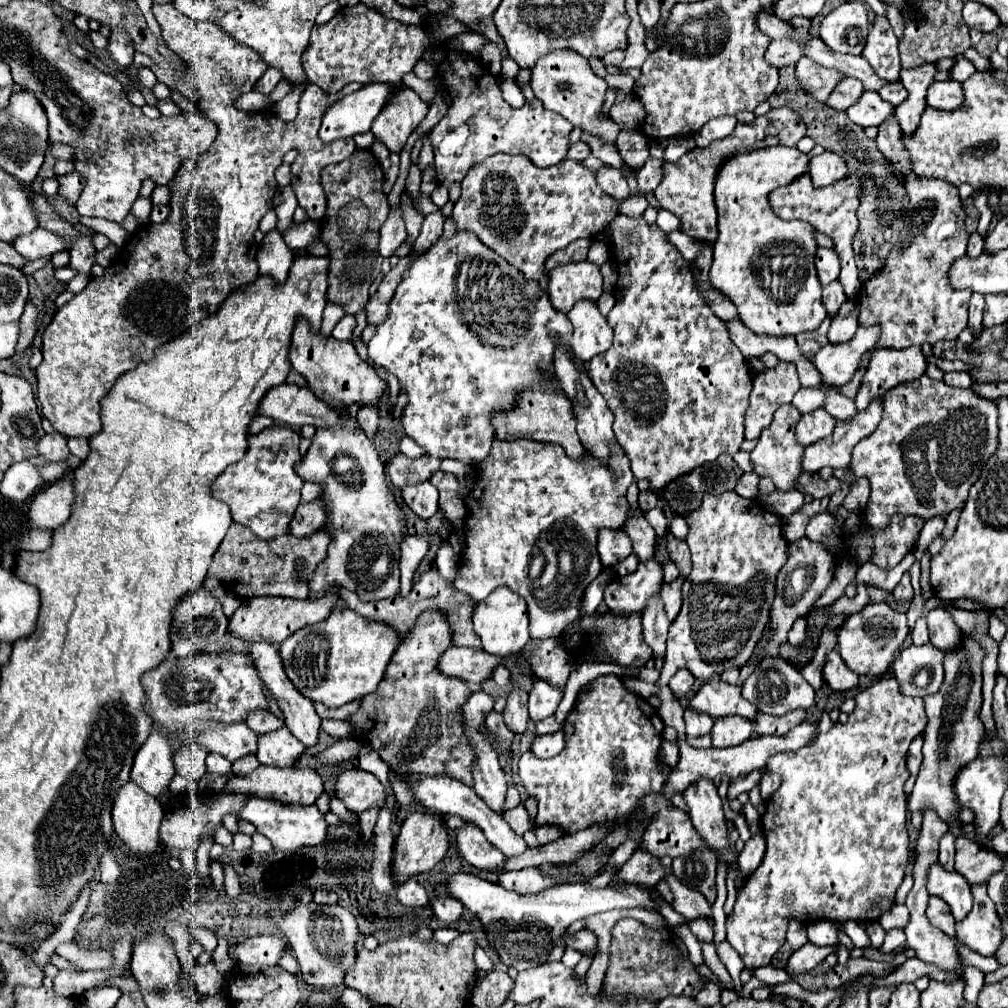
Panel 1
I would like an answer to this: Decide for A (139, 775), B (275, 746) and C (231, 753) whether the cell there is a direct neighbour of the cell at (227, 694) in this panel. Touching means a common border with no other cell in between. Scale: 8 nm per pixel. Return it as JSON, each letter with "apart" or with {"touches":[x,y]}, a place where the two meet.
{"A":{"touches":[163,730]},"B":"apart","C":{"touches":[210,725]}}

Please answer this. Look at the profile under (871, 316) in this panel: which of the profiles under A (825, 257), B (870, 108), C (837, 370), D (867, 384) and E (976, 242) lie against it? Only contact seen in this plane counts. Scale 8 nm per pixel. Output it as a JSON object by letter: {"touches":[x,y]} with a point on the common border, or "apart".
{"A":"apart","B":{"touches":[885,119]},"C":{"touches":[880,332]},"D":{"touches":[895,347]},"E":{"touches":[967,242]}}

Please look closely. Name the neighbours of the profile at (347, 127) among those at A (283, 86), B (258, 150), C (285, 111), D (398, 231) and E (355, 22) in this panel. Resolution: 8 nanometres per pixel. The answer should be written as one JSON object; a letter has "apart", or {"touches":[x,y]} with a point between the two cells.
{"A":"apart","B":{"touches":[324,114]},"C":"apart","D":"apart","E":{"touches":[382,82]}}

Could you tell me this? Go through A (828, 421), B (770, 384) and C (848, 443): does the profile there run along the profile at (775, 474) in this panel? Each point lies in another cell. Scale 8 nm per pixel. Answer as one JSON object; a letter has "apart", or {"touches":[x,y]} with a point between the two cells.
{"A":{"touches":[795,435]},"B":{"touches":[772,417]},"C":{"touches":[801,459]}}

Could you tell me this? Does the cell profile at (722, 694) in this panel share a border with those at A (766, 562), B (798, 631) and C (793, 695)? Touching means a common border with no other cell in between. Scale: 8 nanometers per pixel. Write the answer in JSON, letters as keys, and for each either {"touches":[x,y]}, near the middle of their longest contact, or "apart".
{"A":{"touches":[709,679]},"B":"apart","C":{"touches":[747,699]}}

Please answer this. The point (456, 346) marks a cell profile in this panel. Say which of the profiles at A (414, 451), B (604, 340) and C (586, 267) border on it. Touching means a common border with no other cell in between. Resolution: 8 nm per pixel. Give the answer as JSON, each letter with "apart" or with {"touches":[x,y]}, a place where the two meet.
{"A":{"touches":[416,443]},"B":{"touches":[570,340]},"C":{"touches":[553,305]}}

